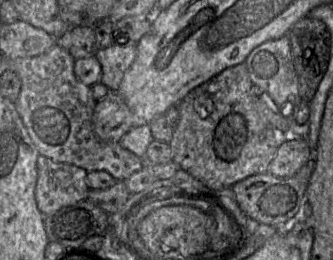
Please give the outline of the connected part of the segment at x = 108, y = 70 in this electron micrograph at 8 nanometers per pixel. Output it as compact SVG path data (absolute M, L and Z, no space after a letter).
M113 44L98 49L94 56L101 66L100 83L105 85L110 92L115 92L136 54L137 44Z

